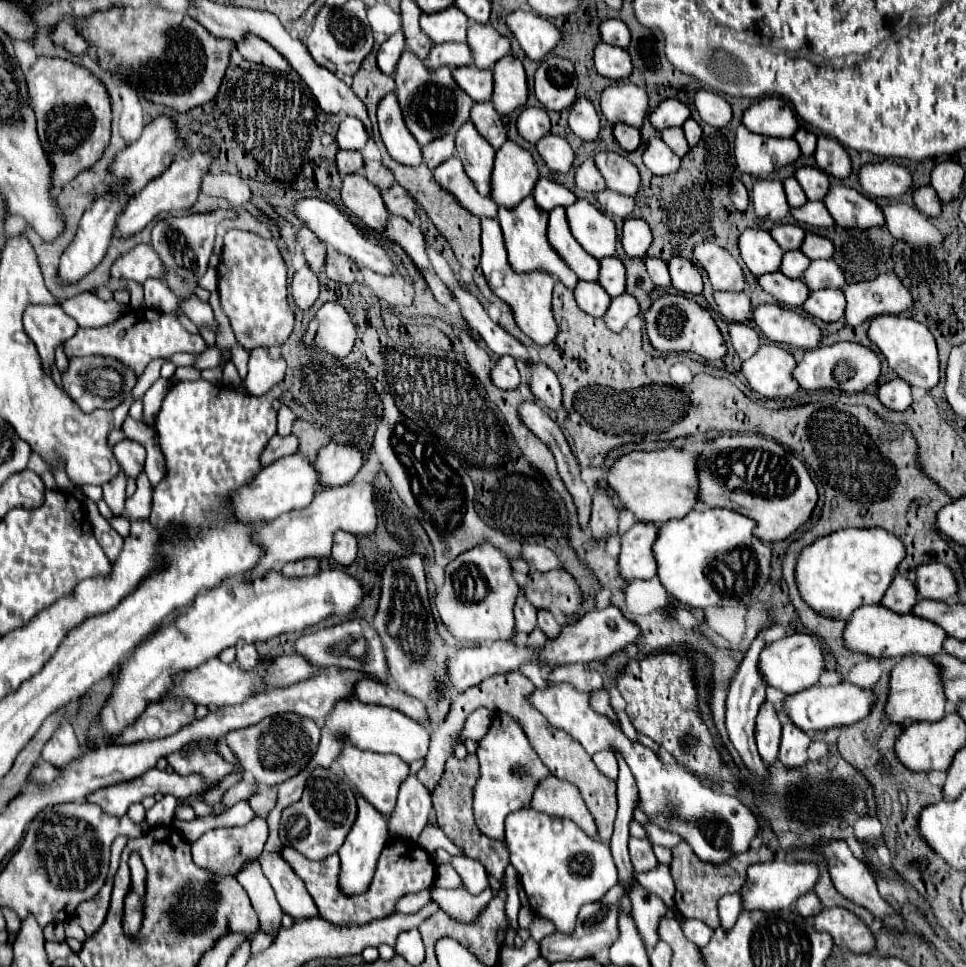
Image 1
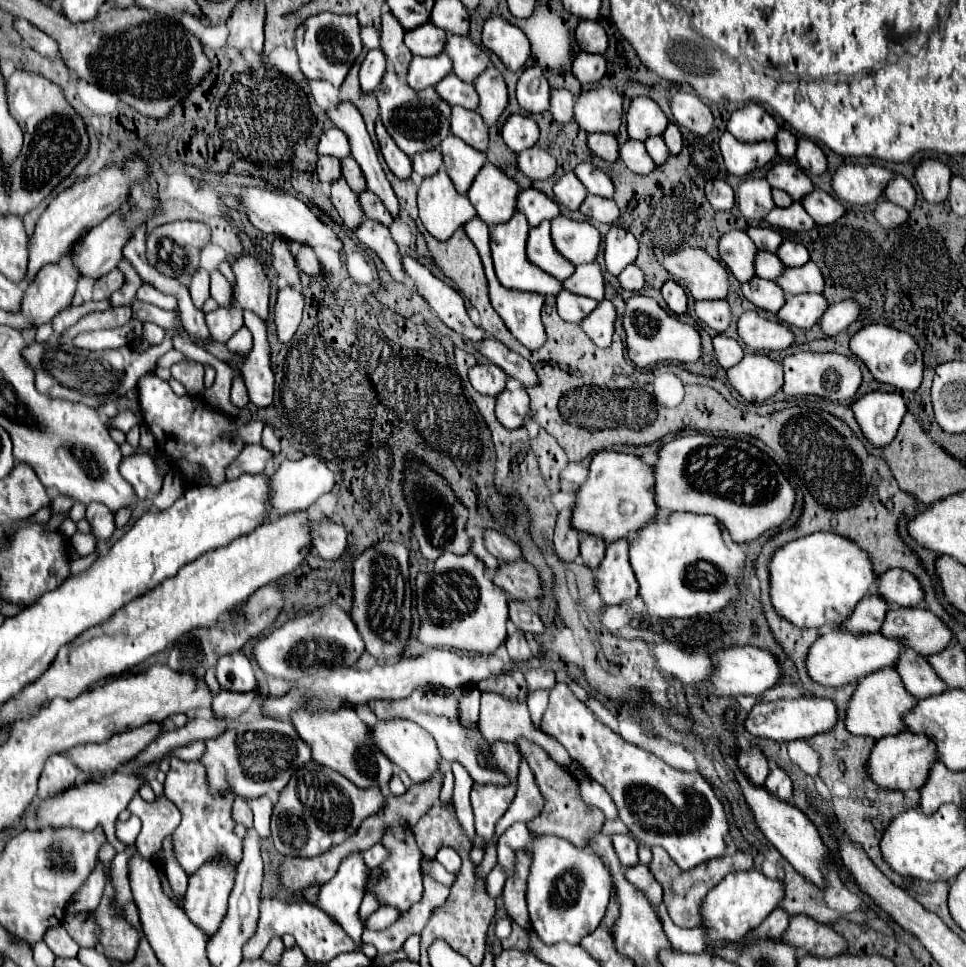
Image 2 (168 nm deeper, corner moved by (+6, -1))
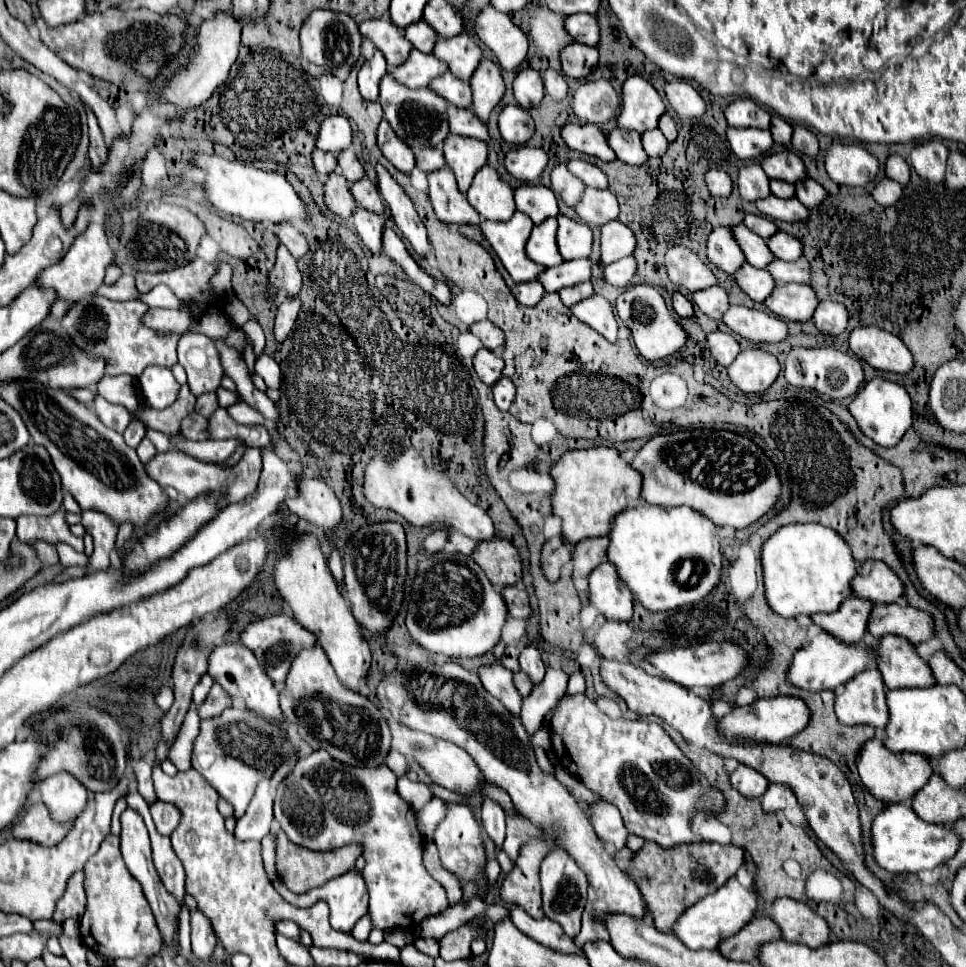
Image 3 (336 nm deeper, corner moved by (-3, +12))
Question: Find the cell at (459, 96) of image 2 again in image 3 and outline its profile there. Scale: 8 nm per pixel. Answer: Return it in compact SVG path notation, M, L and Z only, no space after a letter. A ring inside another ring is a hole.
M451 71L437 77L431 83L431 89L437 91L443 99L457 107L469 107L471 105L471 85L465 81L459 81L459 77L451 77Z

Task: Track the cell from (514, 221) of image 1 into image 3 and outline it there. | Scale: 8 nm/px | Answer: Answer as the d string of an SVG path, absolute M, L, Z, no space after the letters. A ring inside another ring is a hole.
M517 211L509 221L483 219L479 227L515 283L535 281L543 273L543 267L535 265L525 253L529 231L533 229L533 221L525 213Z

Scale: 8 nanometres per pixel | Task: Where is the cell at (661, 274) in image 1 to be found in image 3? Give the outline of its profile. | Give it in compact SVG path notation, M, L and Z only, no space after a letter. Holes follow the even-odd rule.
M623 257L611 265L605 267L605 281L615 287L629 287L633 275L635 275L635 257Z

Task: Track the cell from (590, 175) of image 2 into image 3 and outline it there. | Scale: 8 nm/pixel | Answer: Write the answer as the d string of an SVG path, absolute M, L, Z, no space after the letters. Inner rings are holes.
M575 159L575 161L569 161L567 167L571 169L571 173L575 177L579 177L587 187L597 187L597 189L607 189L609 181L607 181L607 175L593 163L589 161L583 161L583 159Z

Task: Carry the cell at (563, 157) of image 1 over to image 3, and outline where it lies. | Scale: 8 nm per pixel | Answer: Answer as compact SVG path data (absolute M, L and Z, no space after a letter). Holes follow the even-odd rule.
M521 145L517 149L511 149L505 155L505 167L507 171L521 179L521 181L535 181L541 177L543 169L547 167L549 157L541 147L529 147Z

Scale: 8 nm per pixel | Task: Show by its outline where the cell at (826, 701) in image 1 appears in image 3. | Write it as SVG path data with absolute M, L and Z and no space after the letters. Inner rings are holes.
M767 697L757 699L751 705L735 707L729 715L721 717L721 729L729 739L753 739L757 743L785 743L789 737L801 733L805 725L811 721L811 713L807 713L807 705L799 697Z

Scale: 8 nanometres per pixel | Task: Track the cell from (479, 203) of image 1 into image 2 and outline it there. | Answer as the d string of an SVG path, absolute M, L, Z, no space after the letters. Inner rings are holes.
M444 170L422 180L418 190L418 210L424 228L438 240L450 238L454 230L476 216L470 200L450 186L450 178Z

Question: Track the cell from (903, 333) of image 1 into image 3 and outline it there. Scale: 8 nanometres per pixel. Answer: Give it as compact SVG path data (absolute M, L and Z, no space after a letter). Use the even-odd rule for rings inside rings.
M875 325L853 329L849 335L849 349L879 371L909 373L915 365L903 339Z

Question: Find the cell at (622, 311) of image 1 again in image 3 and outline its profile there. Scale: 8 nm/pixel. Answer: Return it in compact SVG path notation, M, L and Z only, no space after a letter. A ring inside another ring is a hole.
M601 295L587 297L587 299L579 301L577 305L573 305L571 311L577 319L581 319L589 327L593 327L607 341L611 341L611 343L617 341L617 321L615 321L613 305L605 297L601 297Z

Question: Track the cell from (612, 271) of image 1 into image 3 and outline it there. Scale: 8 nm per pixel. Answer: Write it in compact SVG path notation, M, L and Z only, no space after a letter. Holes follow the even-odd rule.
M575 259L575 261L563 261L559 267L545 269L537 281L543 283L545 291L561 291L563 287L573 287L583 281L591 279L591 259Z

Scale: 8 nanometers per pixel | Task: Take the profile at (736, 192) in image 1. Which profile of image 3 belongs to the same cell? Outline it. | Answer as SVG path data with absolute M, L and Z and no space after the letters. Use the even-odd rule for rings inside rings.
M709 169L705 175L707 187L711 191L711 195L715 197L729 197L731 189L733 189L733 179L727 171L723 169Z

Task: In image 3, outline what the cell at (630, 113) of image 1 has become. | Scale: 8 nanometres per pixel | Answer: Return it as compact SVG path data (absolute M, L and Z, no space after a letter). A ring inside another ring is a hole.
M607 79L587 81L573 95L573 111L583 123L607 123L619 113L621 97Z

